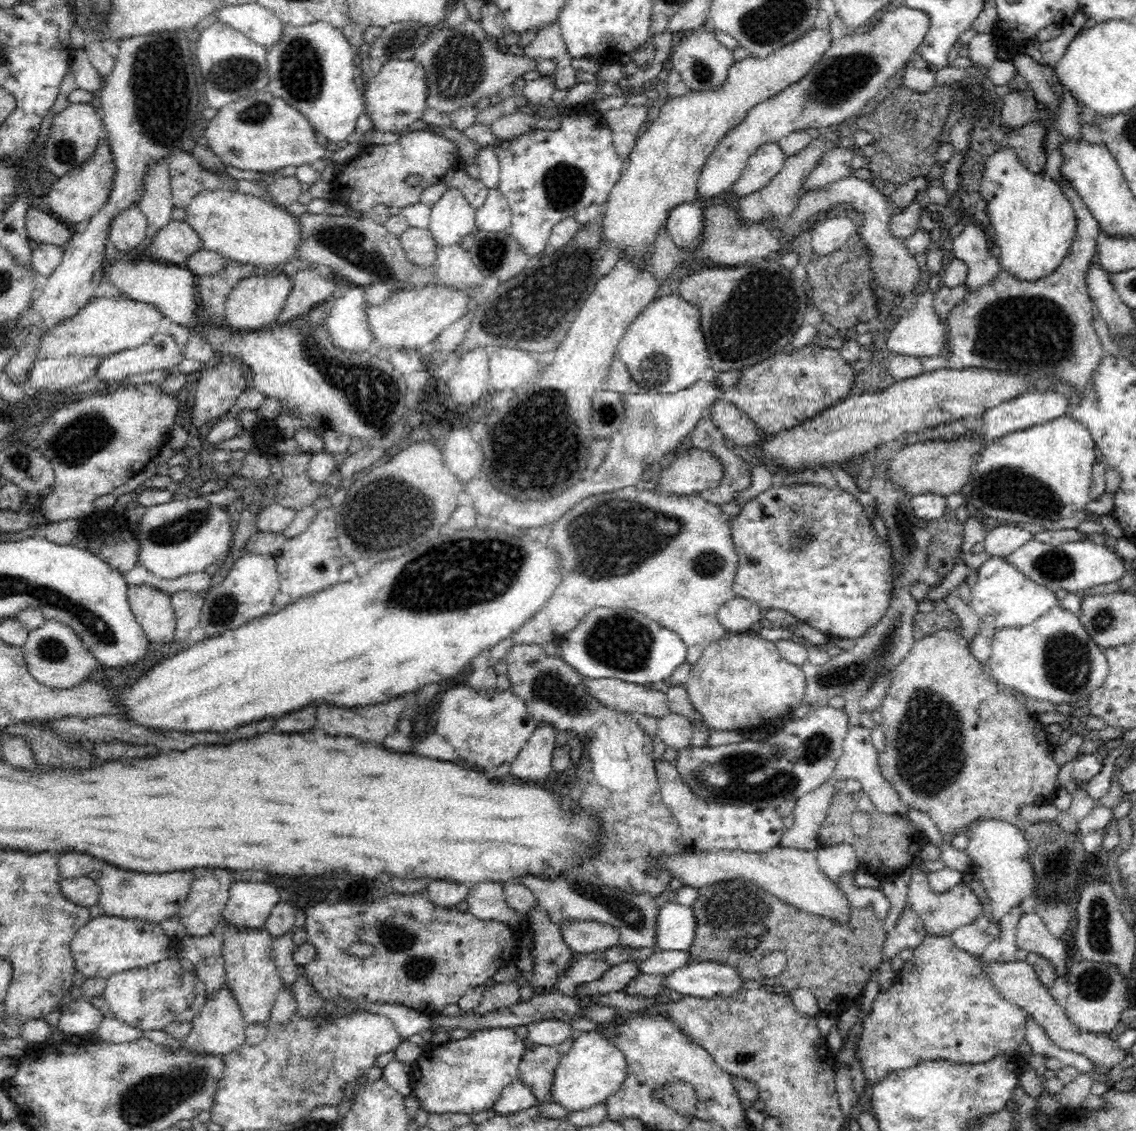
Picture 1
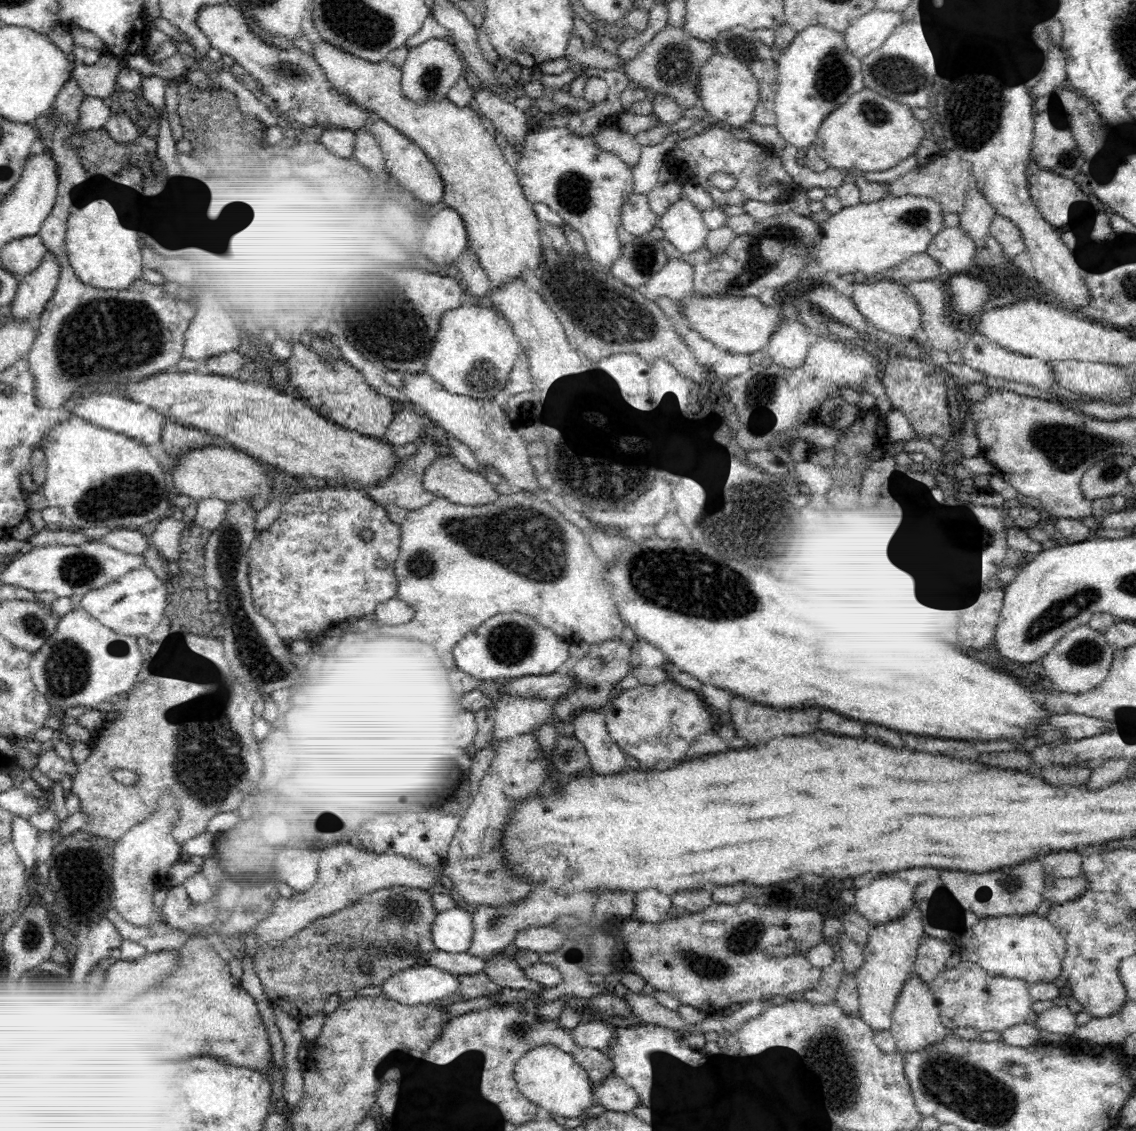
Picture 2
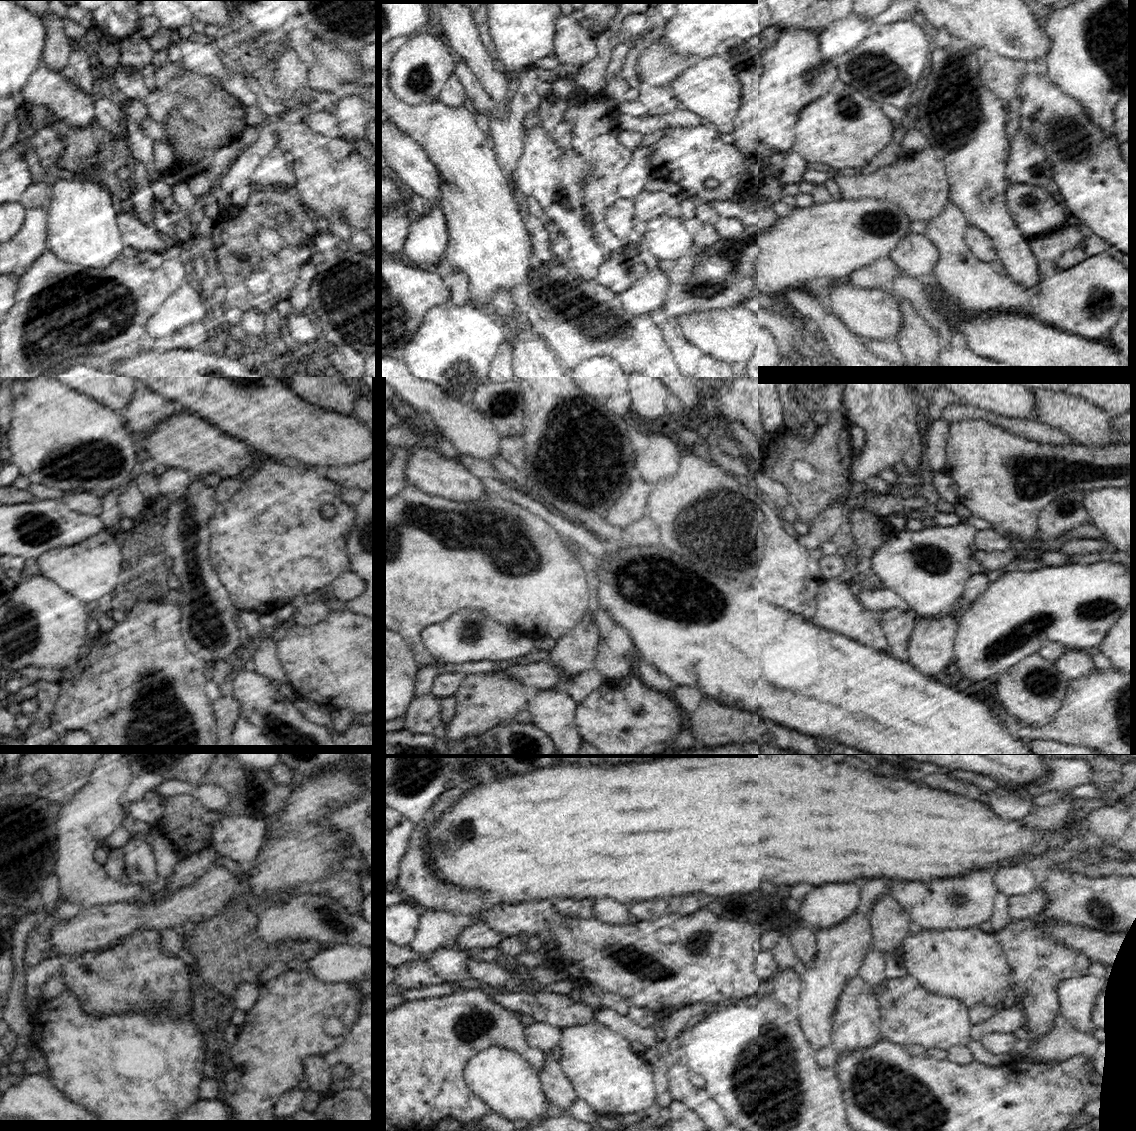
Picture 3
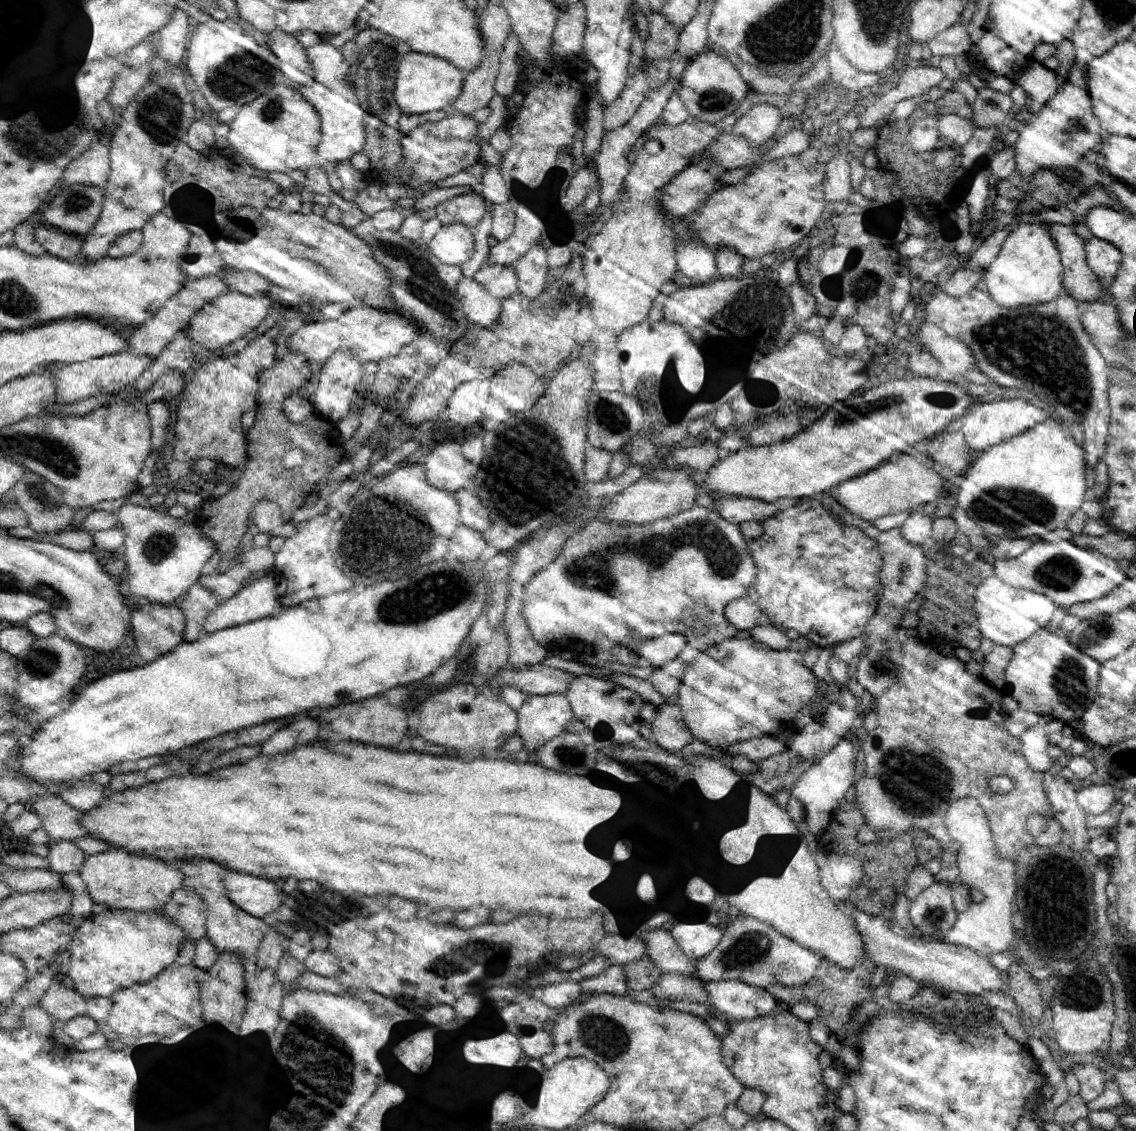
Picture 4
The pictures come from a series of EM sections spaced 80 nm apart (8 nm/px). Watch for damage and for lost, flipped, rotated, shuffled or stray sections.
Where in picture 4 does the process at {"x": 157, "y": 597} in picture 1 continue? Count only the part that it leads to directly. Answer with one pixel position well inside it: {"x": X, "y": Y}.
{"x": 155, "y": 630}

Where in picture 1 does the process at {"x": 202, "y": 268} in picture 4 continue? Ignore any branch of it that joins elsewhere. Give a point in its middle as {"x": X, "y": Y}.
{"x": 176, "y": 242}

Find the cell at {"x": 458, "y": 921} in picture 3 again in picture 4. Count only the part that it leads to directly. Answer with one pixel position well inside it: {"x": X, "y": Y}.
{"x": 662, "y": 951}

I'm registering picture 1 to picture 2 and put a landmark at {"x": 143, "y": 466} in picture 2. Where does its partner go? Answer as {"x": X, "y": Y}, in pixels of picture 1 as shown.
{"x": 992, "y": 466}

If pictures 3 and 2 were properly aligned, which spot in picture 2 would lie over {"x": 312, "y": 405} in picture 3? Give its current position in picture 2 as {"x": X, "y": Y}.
{"x": 347, "y": 434}

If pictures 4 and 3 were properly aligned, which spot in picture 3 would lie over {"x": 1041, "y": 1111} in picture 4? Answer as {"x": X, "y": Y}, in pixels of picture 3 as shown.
{"x": 22, "y": 1066}

